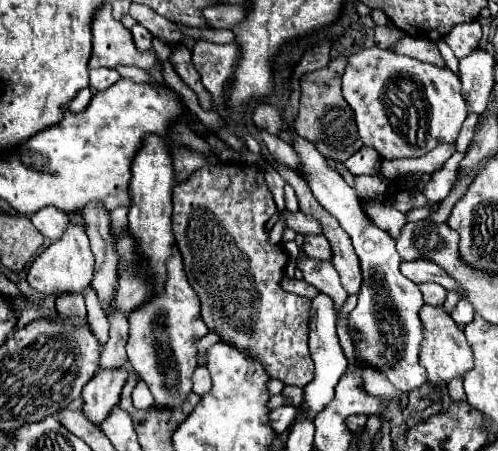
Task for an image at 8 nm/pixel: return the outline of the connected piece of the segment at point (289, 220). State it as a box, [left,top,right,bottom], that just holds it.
[282,211,322,235]

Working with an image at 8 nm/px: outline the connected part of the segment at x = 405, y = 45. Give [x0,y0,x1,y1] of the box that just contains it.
[392,35,446,67]

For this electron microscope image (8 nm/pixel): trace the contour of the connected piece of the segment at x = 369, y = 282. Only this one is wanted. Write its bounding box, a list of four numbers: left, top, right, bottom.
[292,129,426,393]

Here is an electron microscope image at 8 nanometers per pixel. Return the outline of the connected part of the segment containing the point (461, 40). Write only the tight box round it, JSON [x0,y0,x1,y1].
[445,21,482,59]

